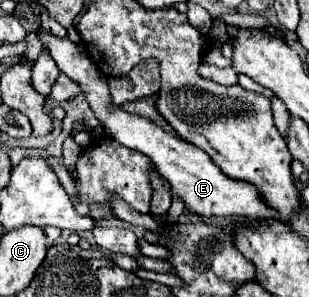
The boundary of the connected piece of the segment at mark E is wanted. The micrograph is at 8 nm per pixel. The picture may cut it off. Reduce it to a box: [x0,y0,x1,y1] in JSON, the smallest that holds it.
[35,27,275,221]

